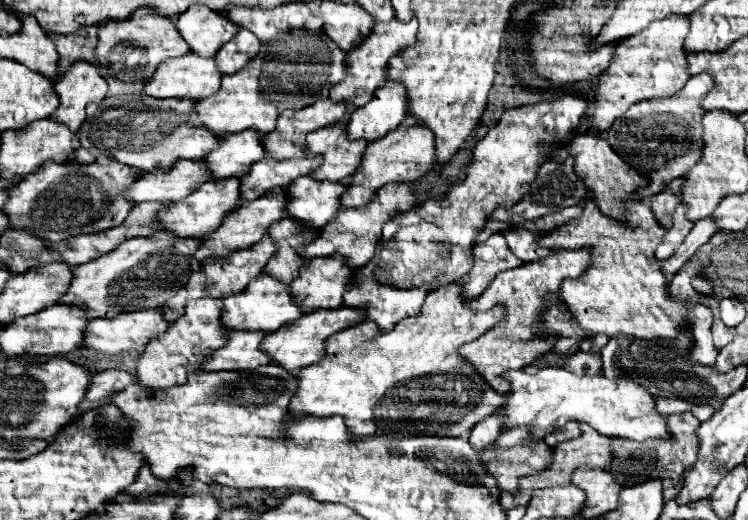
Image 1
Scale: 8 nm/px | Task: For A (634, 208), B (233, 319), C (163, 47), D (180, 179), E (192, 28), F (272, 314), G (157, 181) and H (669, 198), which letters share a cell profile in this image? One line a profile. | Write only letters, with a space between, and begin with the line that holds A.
A
B F
C
D G
E
H

